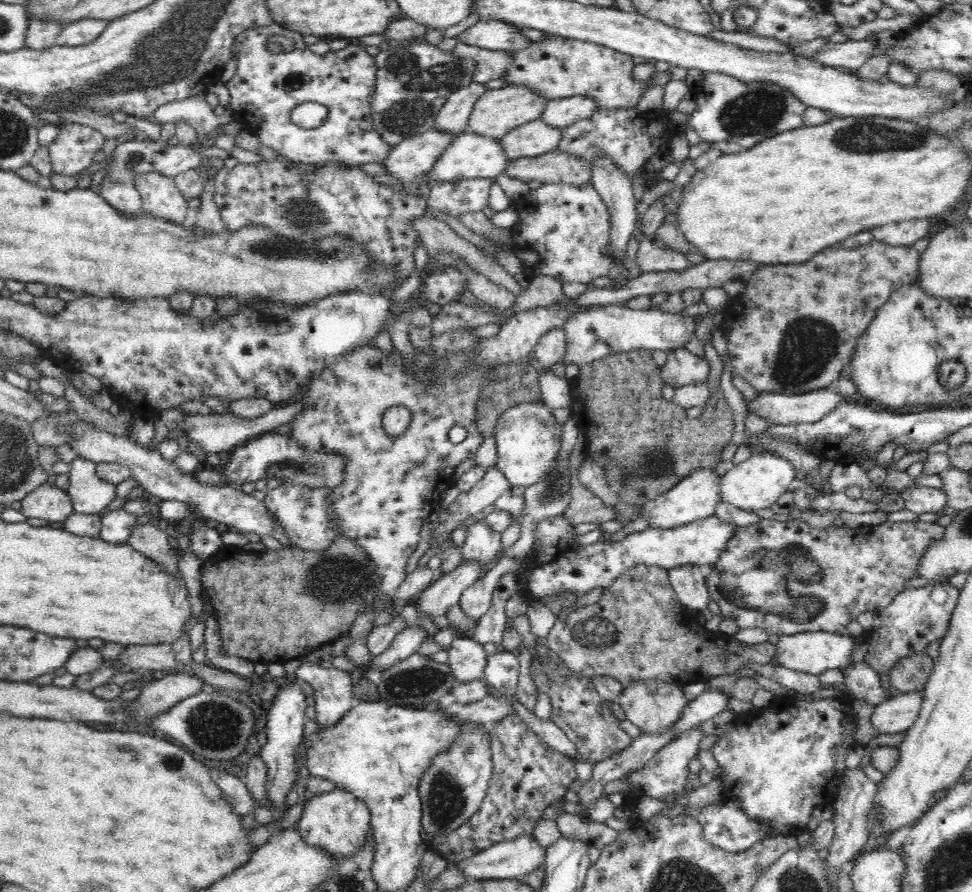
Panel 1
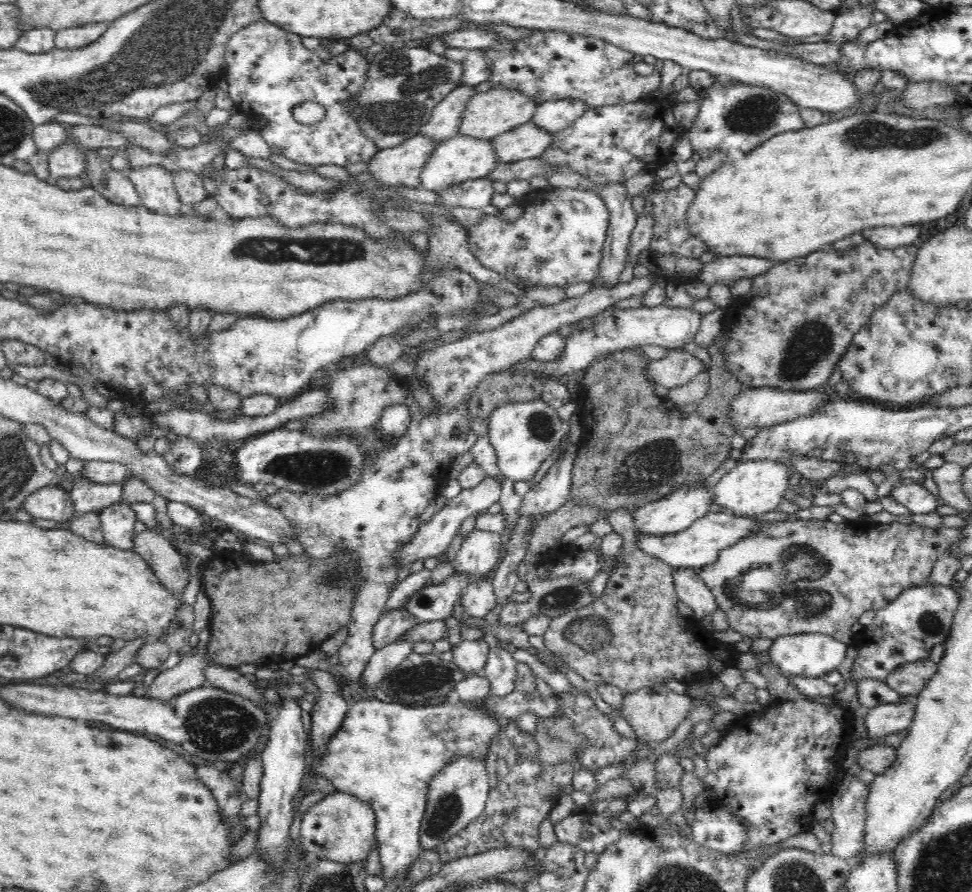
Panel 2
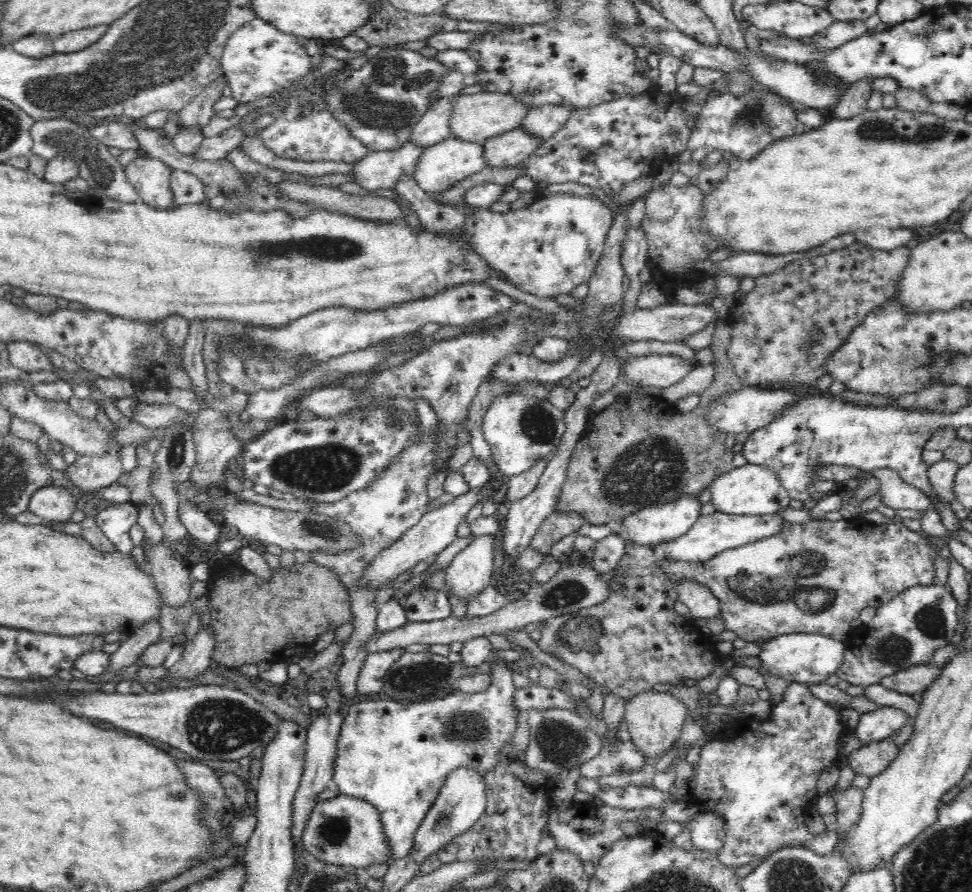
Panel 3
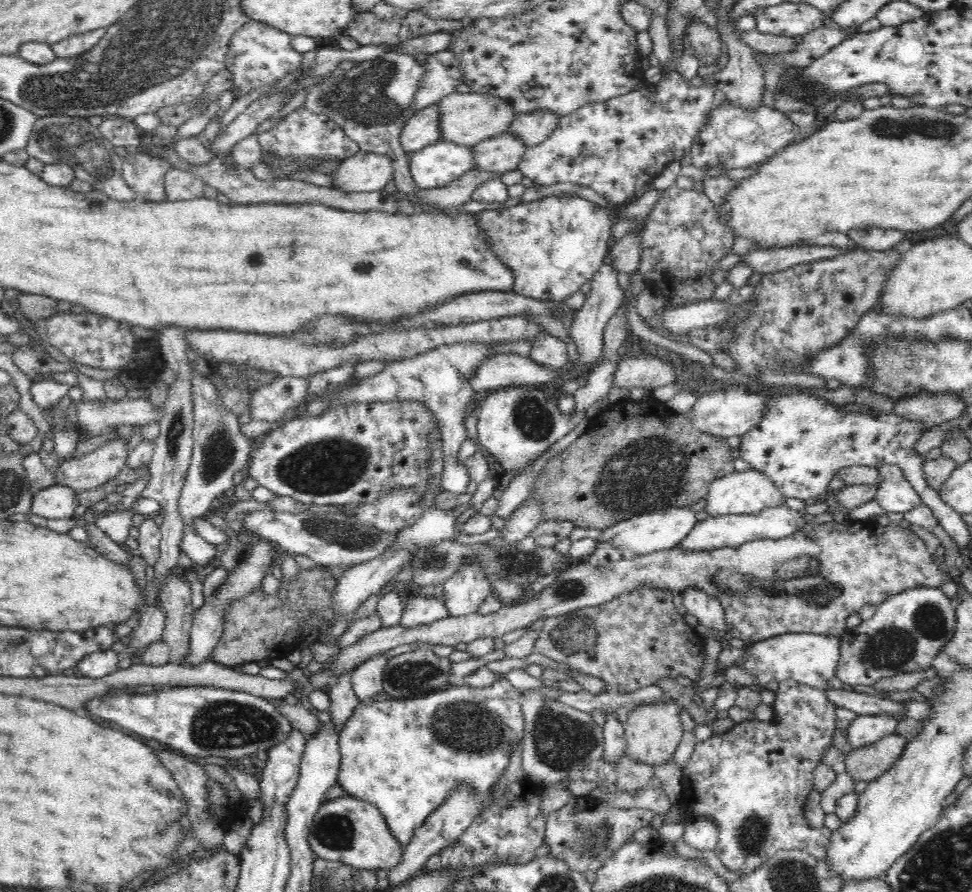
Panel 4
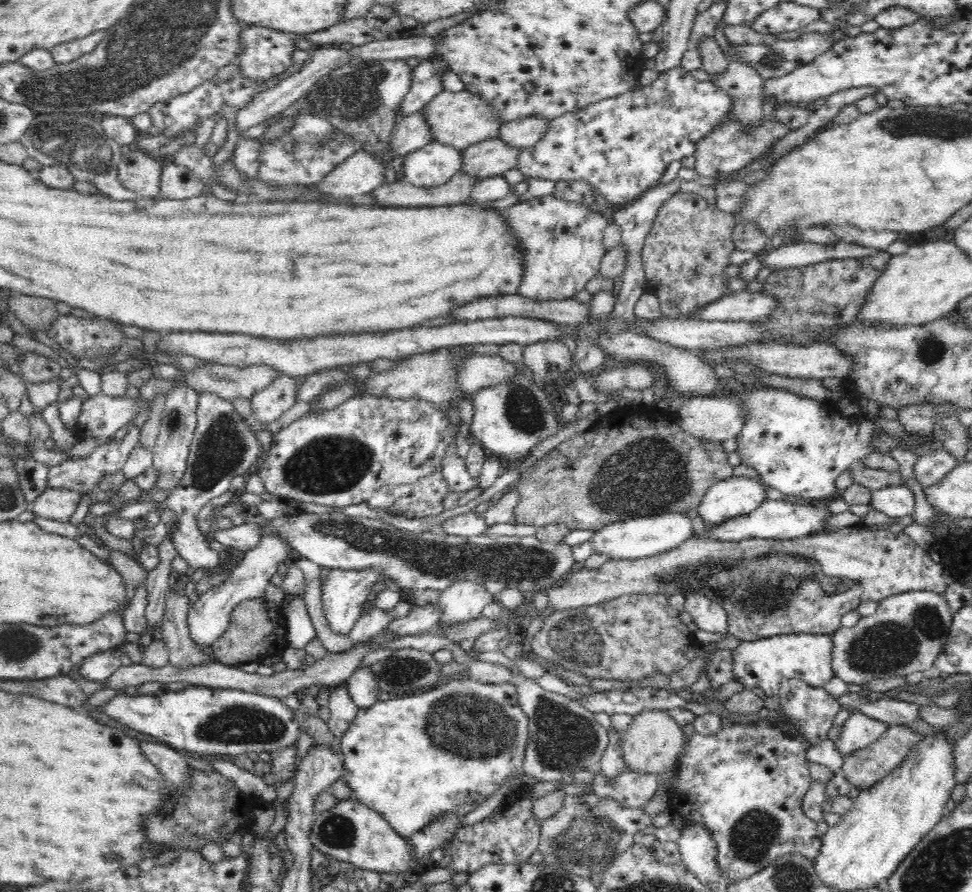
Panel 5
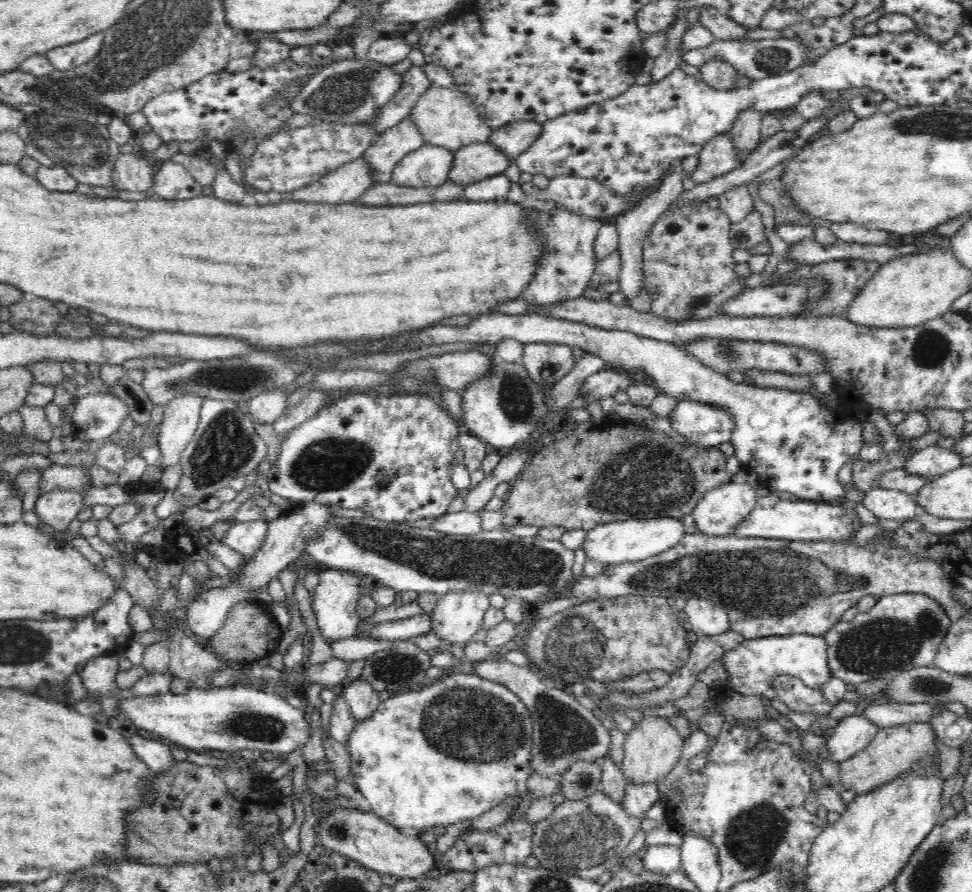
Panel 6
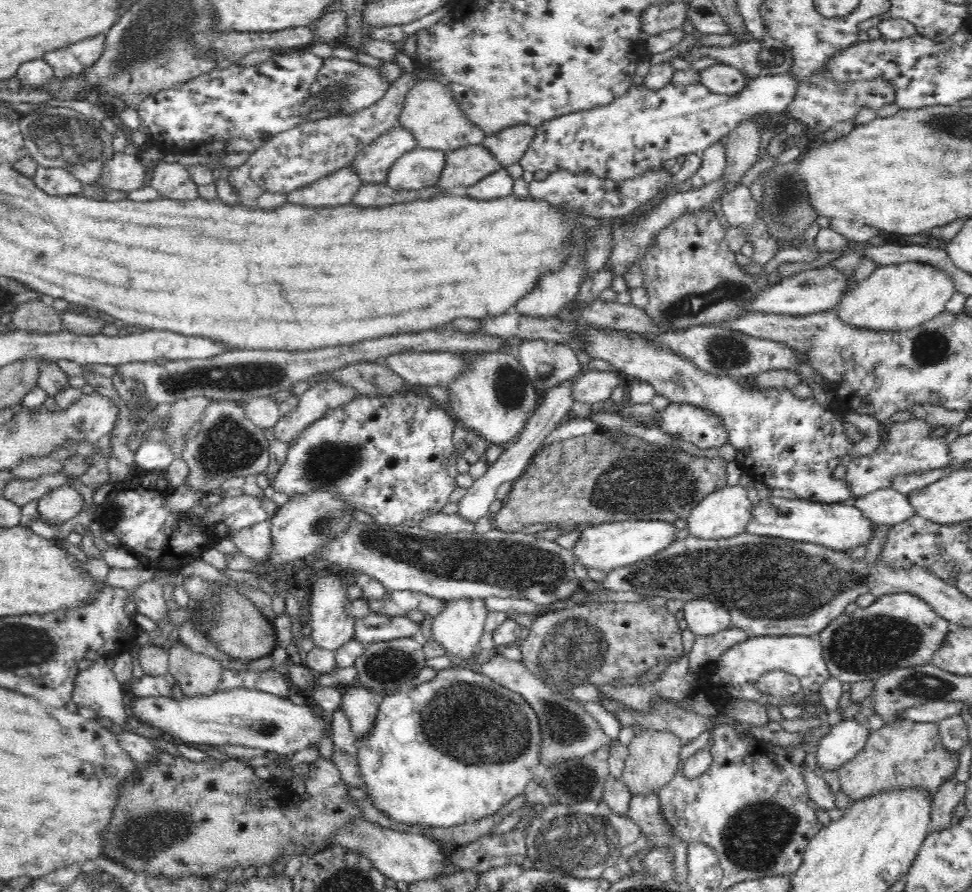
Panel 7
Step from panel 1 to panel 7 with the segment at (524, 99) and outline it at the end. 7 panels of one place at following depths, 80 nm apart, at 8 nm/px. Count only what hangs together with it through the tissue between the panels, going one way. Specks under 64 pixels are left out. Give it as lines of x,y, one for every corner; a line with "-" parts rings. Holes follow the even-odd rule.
420,79
418,84
409,90
399,124
412,132
414,139
418,141
418,147
435,148
446,153
472,144
483,144
488,136
465,116
450,87
438,80

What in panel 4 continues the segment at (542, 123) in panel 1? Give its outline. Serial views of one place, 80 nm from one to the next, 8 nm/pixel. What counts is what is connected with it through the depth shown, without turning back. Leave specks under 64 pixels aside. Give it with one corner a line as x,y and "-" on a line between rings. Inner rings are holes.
513,132
500,133
474,146
475,166
503,175
519,167
527,148
528,145

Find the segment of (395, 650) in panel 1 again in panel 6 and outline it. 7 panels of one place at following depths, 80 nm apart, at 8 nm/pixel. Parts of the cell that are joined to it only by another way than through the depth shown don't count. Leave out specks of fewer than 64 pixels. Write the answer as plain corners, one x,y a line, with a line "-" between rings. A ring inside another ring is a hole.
361,675
345,683
340,690
347,698
348,706
357,721
370,718
370,714
372,714
372,712
378,708
378,704
380,704
378,692
376,692
374,687

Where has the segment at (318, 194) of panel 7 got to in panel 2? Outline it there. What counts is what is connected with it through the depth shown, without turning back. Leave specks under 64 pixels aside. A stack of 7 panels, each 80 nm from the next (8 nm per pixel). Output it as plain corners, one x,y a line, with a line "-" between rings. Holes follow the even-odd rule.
420,133
413,138
404,140
404,143
398,144
396,147
380,150
373,159
366,162
369,163
368,171
374,176
376,182
382,182
382,184
420,188
423,168
440,144
442,143
438,143
438,141

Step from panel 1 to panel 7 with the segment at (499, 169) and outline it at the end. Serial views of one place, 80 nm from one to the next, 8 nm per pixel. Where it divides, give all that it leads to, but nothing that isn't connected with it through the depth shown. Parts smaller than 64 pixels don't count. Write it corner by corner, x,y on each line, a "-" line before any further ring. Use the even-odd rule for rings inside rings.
416,147
404,153
390,168
387,184
398,190
437,186
446,164
446,152

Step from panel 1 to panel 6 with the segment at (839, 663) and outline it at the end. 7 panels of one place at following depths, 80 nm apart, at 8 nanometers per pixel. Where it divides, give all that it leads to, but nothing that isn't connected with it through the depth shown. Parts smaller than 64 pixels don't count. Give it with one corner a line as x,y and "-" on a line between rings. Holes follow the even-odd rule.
789,633
759,639
744,639
736,648
723,655
730,681
728,685
740,694
755,694
764,698
776,698
773,680
778,675
790,675
804,681
810,688
818,688
830,680
831,670
827,655
825,635

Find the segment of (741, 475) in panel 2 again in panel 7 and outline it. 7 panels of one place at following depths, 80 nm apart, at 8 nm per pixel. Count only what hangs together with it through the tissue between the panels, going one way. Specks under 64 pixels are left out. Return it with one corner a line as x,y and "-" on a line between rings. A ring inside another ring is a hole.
726,486
704,497
689,514
688,530
692,536
699,536
704,540
730,538
744,533
748,520
752,518
753,505
748,497
746,488
742,486

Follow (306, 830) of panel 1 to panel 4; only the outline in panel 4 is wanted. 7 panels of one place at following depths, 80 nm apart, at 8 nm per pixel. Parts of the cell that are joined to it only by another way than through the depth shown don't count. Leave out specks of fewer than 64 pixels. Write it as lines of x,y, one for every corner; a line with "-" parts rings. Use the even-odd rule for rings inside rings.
352,796
325,800
316,812
308,840
316,858
340,862
356,869
376,871
395,868
403,856
403,848
390,833
380,809

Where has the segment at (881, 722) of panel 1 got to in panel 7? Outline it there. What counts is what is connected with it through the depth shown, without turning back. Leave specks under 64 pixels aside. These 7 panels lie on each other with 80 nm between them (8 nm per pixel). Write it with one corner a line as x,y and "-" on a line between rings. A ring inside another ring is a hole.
855,717
842,719
819,740
816,765
823,771
838,770
865,747
871,734
870,727
862,725

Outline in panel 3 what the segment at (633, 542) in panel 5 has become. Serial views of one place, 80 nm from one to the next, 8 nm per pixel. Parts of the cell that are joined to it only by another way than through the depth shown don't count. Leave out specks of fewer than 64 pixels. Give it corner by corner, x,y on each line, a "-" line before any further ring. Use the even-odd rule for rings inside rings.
687,493
676,498
676,500
668,500
664,504
640,508
638,512
633,512
623,519
623,529
619,530
619,535
623,539
633,540
636,544
643,544
644,546
674,540
692,528
692,525
700,518
700,510
702,510
703,505
698,497

